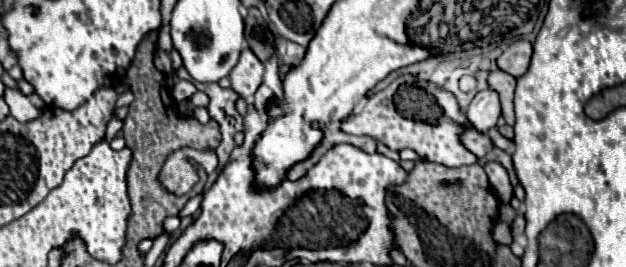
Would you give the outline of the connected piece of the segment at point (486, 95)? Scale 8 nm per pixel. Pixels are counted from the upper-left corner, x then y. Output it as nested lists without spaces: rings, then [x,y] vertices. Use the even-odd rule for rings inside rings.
[[[494,89],[478,91],[472,99],[472,103],[466,109],[466,115],[476,131],[486,133],[488,129],[496,127],[496,121],[500,117],[500,99]]]

